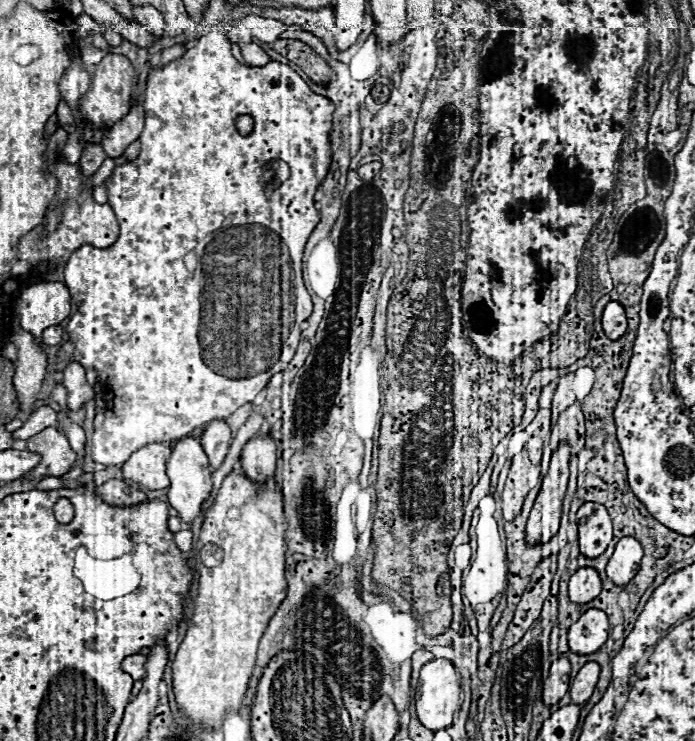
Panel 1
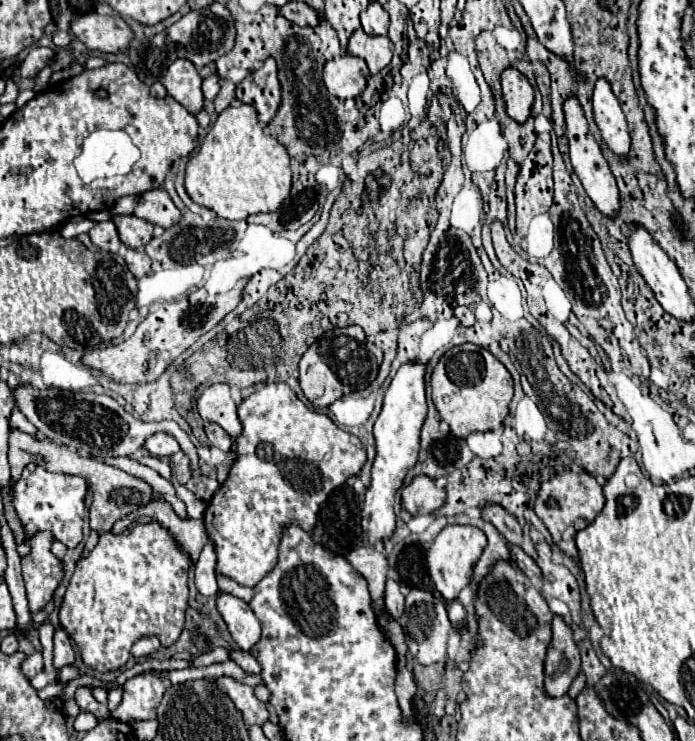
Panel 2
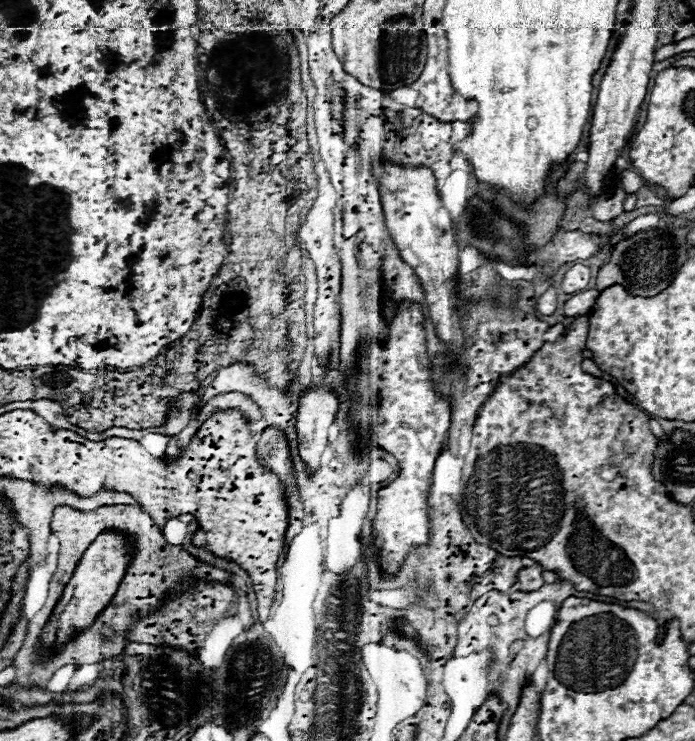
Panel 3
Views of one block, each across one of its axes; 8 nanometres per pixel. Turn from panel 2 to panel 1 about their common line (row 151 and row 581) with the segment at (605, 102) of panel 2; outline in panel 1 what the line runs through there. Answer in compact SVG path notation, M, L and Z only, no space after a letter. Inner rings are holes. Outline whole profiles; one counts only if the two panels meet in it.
M622 538L616 544L616 550L612 554L612 558L608 560L606 566L606 576L610 582L614 582L616 586L626 586L638 572L640 560L642 560L642 546L636 538Z

